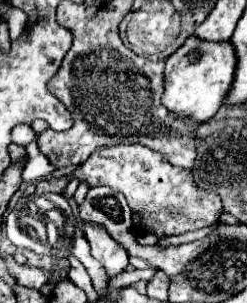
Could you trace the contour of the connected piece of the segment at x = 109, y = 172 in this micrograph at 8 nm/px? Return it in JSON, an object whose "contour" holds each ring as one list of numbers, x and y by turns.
{"contour":[[145,145,101,147,83,165,79,165,73,175,39,181,37,195,43,195,47,191,65,191,67,183,73,177,77,177,79,181,87,181,89,187,107,185,115,191,121,191,133,209,135,233,155,233,159,237,169,237,185,231,197,231,217,223,223,211,221,197,197,189,197,185,193,185,189,169,173,167,161,153,155,153]]}

